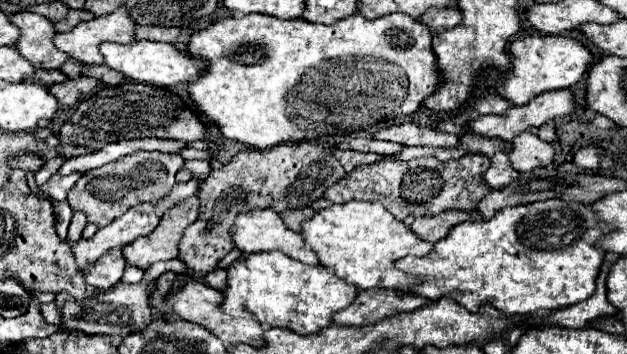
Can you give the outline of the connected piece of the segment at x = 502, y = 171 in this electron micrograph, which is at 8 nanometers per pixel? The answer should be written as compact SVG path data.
M498 150L494 156L490 156L490 162L490 168L484 172L484 182L488 182L490 188L504 188L518 178L518 172L510 166L506 152Z

